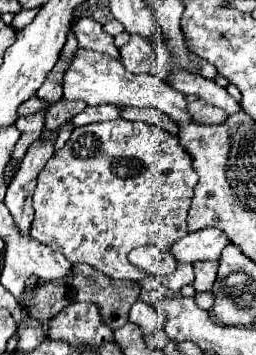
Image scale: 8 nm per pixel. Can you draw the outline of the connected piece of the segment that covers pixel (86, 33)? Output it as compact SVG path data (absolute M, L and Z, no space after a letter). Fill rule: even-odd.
M84 16L84 18L78 18L78 22L74 26L74 32L76 32L80 48L104 52L104 54L112 56L114 60L120 60L120 48L114 44L114 38L104 32L102 24Z

